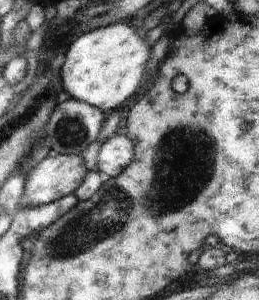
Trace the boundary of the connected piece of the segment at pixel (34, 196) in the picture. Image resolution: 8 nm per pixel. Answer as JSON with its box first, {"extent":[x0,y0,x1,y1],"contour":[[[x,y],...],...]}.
{"extent":[18,153,87,208],"contour":[[[50,153],[49,156],[45,157],[45,160],[34,166],[25,177],[24,195],[18,208],[47,204],[73,193],[83,182],[87,171],[81,155]]]}

